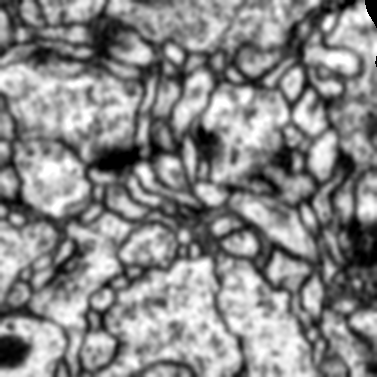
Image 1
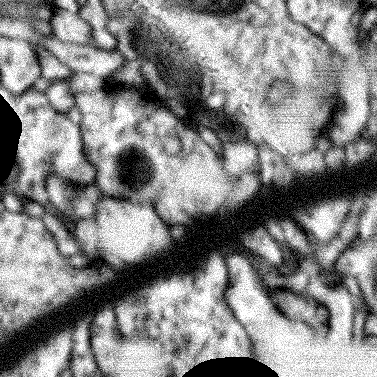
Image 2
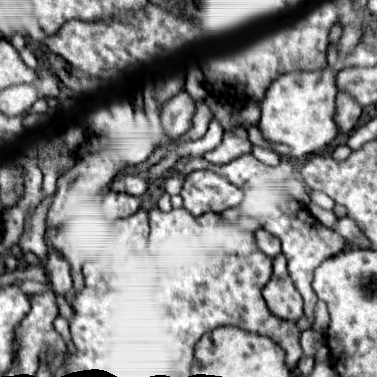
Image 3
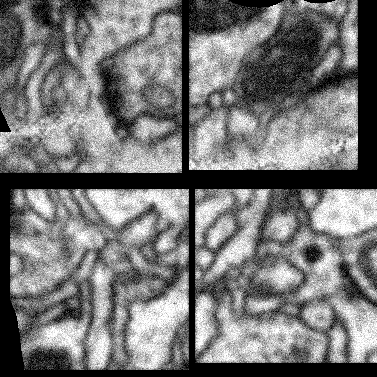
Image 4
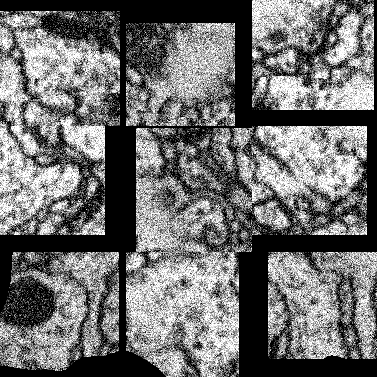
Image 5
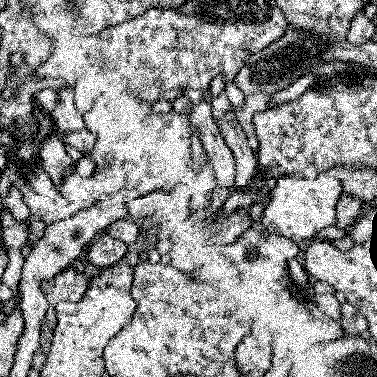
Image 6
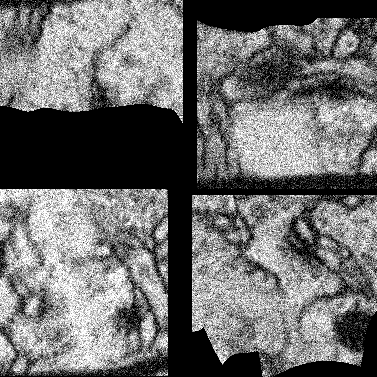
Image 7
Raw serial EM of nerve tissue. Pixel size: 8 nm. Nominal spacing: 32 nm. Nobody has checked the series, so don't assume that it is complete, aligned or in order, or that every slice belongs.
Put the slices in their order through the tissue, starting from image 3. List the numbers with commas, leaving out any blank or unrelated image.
3, 1, 7, 6, 5, 2, 4

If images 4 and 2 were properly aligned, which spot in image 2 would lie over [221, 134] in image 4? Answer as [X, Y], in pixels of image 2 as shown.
[266, 179]

